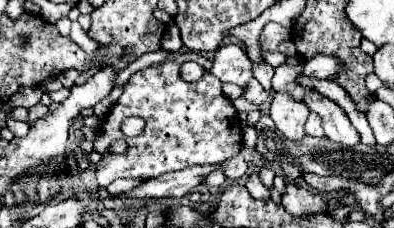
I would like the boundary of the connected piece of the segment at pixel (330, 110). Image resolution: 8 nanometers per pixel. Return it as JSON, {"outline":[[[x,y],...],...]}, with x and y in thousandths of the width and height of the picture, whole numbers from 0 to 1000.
{"outline":[[[784,395],[769,430],[769,447],[779,456],[779,474],[799,500],[810,500],[820,518],[825,544],[825,596],[845,623],[876,632],[876,640],[901,640],[911,632],[911,588],[896,561],[896,544],[886,535],[881,500],[835,430],[825,430],[820,412],[810,412],[805,395]]]}

